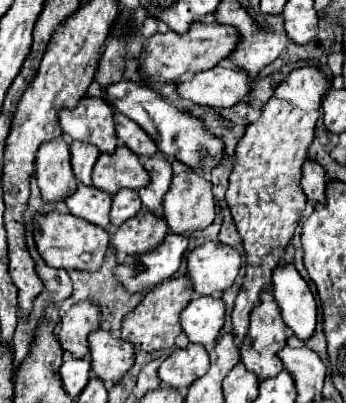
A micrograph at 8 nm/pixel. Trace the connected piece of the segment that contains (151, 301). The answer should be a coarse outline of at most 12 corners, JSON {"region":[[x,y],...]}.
{"region":[[186,276],[148,290],[120,338],[144,352],[172,348],[192,300]]}

